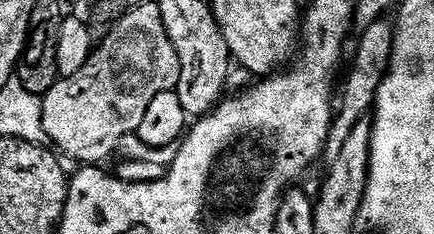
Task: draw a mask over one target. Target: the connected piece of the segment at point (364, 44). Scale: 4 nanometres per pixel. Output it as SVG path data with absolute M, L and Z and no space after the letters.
M385 19L374 21L366 26L360 33L361 39L357 45L353 63L343 89L341 109L336 112L332 120L330 135L327 137L327 148L325 150L328 158L334 158L340 148L348 139L349 133L355 127L357 121L368 114L374 106L375 97L379 91L380 83L391 64L392 45L395 42L394 26Z

